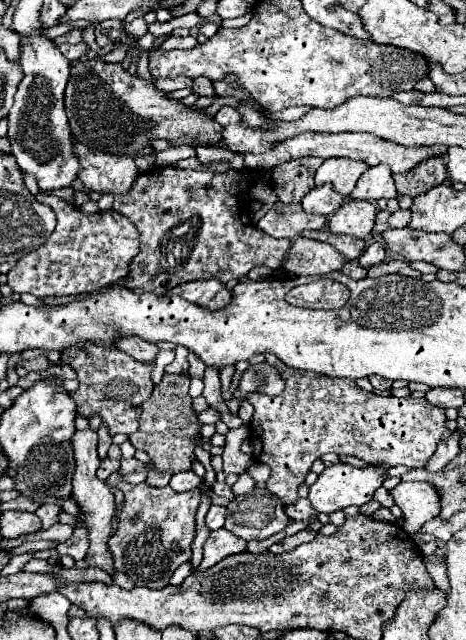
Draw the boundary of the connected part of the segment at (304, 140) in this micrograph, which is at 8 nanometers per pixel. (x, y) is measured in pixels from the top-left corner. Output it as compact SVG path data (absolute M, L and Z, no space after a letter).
M335 133L335 135L299 135L297 139L287 139L285 143L279 143L275 149L265 151L265 155L243 155L245 157L245 165L251 169L273 169L281 163L287 163L291 159L299 159L305 155L313 155L313 157L349 157L349 159L357 159L357 161L365 161L367 165L379 165L379 163L387 163L391 167L393 173L405 173L411 171L413 167L417 167L419 163L431 159L431 157L443 157L447 153L447 147L443 145L435 145L435 147L405 147L393 141L387 141L383 137L371 135L371 133Z

